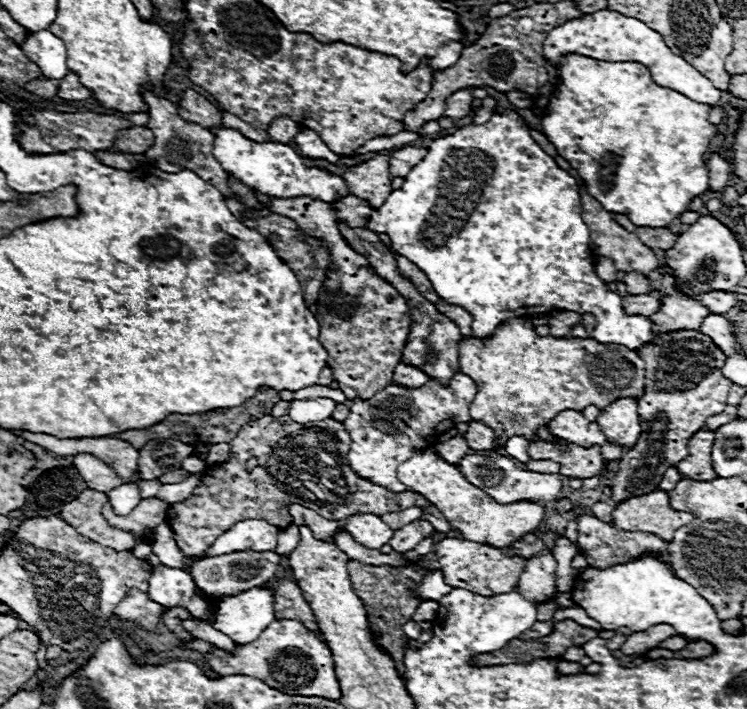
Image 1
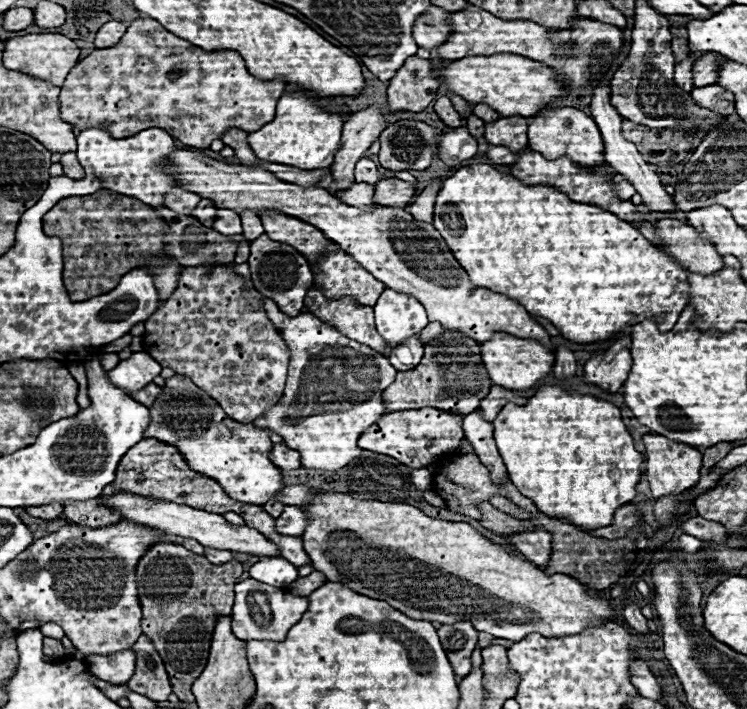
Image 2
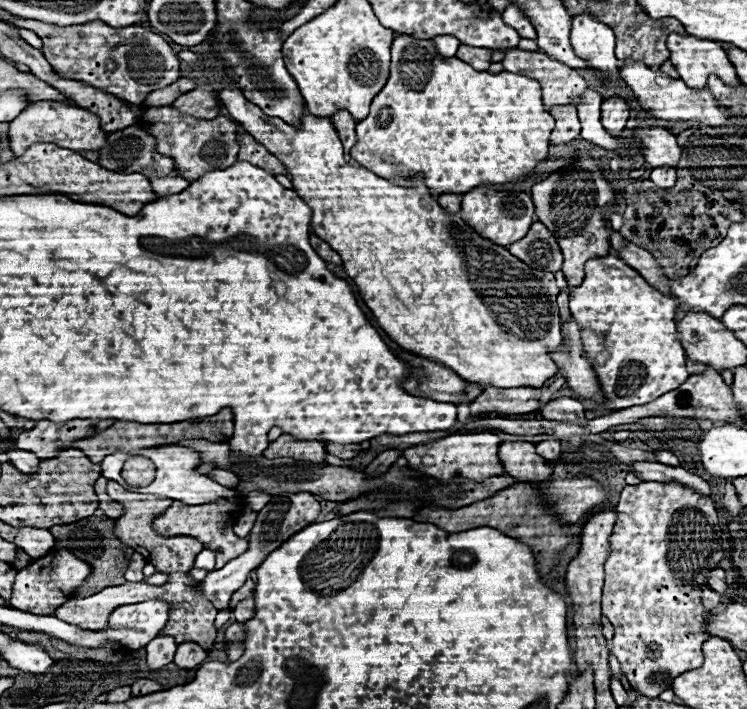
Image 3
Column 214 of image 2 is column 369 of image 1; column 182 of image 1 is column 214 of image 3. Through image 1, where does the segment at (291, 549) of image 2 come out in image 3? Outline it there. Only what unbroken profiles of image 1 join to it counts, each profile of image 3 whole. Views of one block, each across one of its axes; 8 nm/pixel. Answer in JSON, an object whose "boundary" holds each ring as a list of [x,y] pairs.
{"boundary":[[[174,500],[174,504],[168,510],[164,510],[162,514],[158,514],[154,518],[152,526],[160,536],[194,536],[194,538],[202,540],[204,548],[208,548],[216,554],[216,568],[222,568],[226,562],[240,556],[242,552],[246,552],[246,540],[238,538],[232,532],[232,526],[234,526],[236,518],[240,518],[240,514],[242,514],[242,504],[232,502],[232,500],[208,502],[208,504],[196,504],[196,506]]]}

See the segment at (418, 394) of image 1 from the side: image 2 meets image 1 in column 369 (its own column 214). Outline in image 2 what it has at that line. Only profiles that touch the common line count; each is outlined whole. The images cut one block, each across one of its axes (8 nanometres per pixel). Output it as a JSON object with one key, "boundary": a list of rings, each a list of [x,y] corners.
{"boundary":[[[176,374],[166,382],[162,394],[150,408],[150,416],[152,422],[146,428],[144,438],[178,444],[178,448],[186,452],[190,468],[218,480],[234,500],[262,506],[284,488],[280,468],[276,468],[268,458],[274,446],[270,442],[270,432],[256,428],[254,424],[240,424],[228,418],[222,408],[194,382],[186,380],[186,376]]]}

